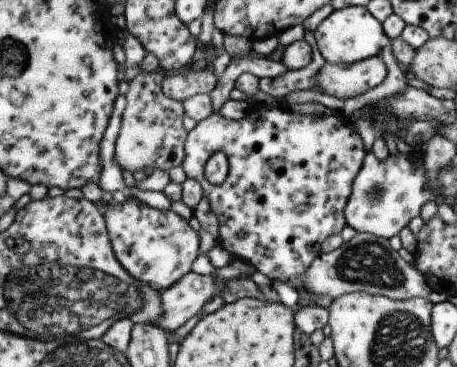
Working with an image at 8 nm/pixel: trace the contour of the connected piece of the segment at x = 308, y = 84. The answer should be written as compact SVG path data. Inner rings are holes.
M305 29L301 30L301 39L311 47L311 61L305 67L301 67L298 70L285 70L277 77L258 79L258 89L263 91L263 93L273 97L285 97L288 93L303 91L303 89L320 91L314 85L314 77L318 67L323 65L324 59L317 49L312 32Z

